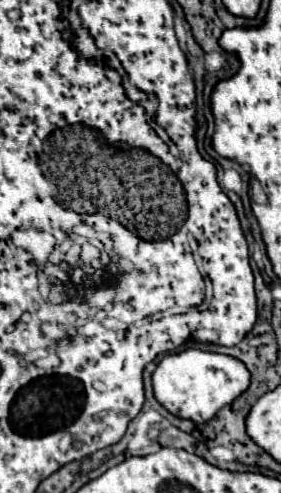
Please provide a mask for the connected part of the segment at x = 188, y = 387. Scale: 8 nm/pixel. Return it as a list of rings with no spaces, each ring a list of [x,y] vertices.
[[[186,349],[182,353],[166,355],[152,373],[152,387],[156,401],[168,413],[194,421],[198,425],[210,421],[220,407],[232,403],[240,393],[248,389],[248,385],[250,385],[250,373],[242,361],[200,349]]]

